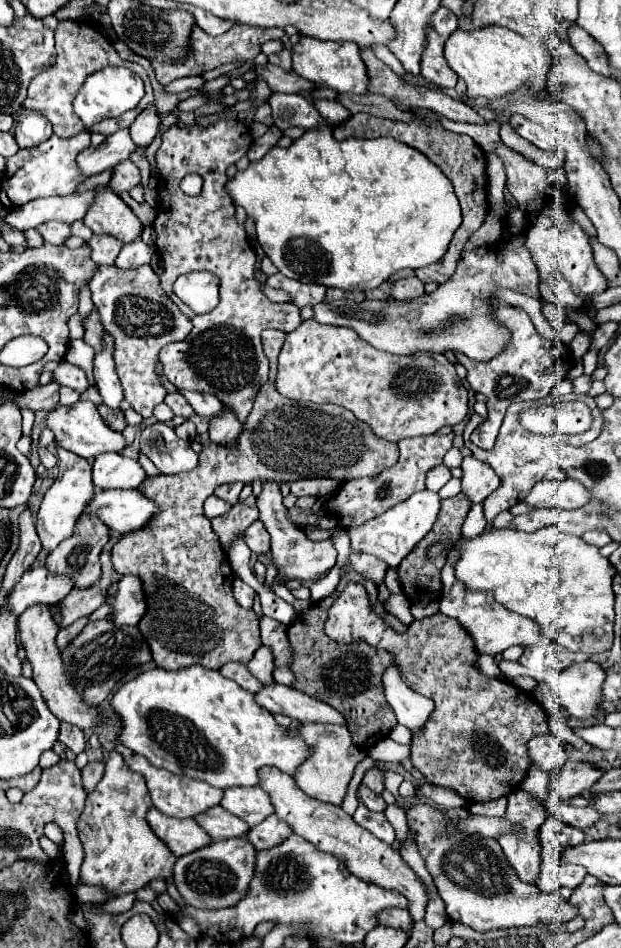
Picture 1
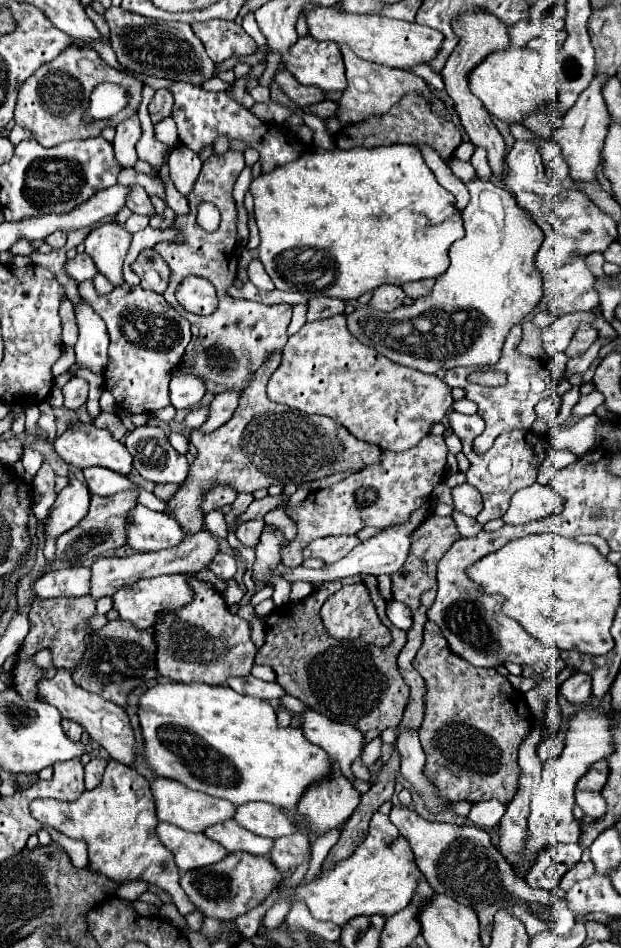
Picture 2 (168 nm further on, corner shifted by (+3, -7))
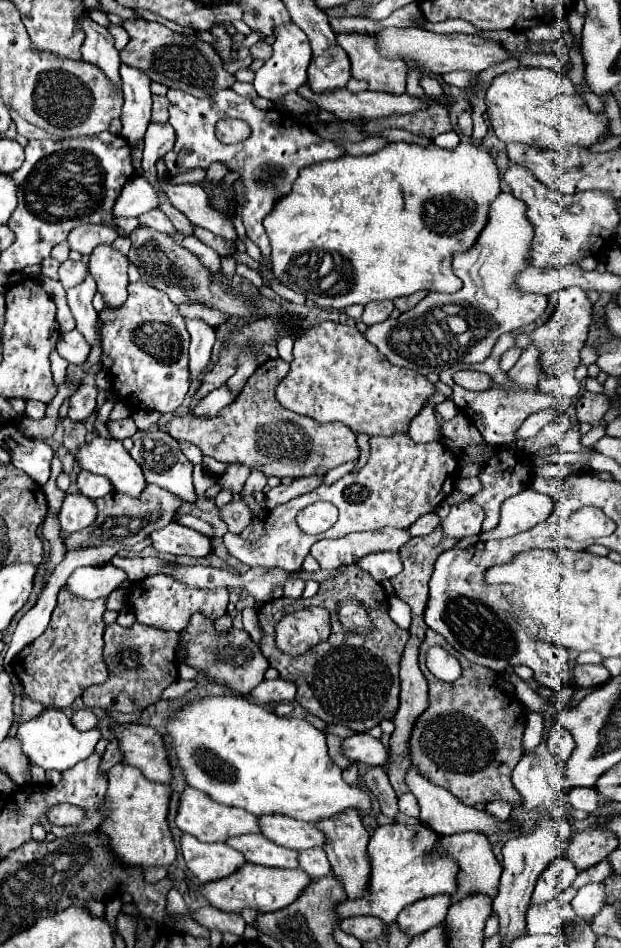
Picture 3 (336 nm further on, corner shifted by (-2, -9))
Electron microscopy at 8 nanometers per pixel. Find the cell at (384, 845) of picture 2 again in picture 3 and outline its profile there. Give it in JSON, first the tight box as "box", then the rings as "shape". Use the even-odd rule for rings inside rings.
{"box":[336,824,458,924],"shape":[[[390,824],[390,826],[378,826],[370,838],[370,858],[372,858],[372,874],[370,874],[370,886],[364,898],[358,900],[346,900],[342,902],[336,912],[340,918],[358,916],[358,914],[370,914],[378,916],[382,922],[392,924],[400,910],[416,900],[436,896],[436,894],[454,894],[456,892],[456,874],[458,864],[446,856],[440,854],[432,858],[432,850],[438,846],[438,834],[422,824],[408,826],[408,824]]]}

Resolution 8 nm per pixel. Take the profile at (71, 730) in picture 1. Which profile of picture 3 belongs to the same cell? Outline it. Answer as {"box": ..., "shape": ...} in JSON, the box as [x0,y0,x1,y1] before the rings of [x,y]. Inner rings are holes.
{"box":[70,708,98,730],"shape":[[[88,708],[76,710],[70,720],[72,720],[72,724],[74,724],[78,730],[90,730],[90,728],[94,728],[94,726],[98,724],[96,714],[94,714],[92,710],[88,710]]]}

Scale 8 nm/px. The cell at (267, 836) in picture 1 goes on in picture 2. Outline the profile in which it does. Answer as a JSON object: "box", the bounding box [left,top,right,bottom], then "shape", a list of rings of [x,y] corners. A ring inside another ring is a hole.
{"box":[269,832,309,872],"shape":[[[299,832],[273,840],[273,848],[269,854],[271,862],[281,872],[295,870],[295,866],[299,866],[307,856],[309,856],[309,840]]]}

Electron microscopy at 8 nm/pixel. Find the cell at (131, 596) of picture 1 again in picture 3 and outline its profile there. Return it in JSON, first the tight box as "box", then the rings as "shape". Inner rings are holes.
{"box":[128,574,228,632],"shape":[[[156,574],[156,576],[148,576],[148,578],[132,584],[128,590],[128,602],[136,614],[136,622],[154,626],[160,630],[182,632],[188,626],[190,616],[196,612],[204,614],[210,620],[224,616],[226,606],[228,606],[228,590],[224,590],[224,588],[220,588],[220,590],[192,590],[180,582],[174,582],[172,578],[164,578],[162,574]]]}

